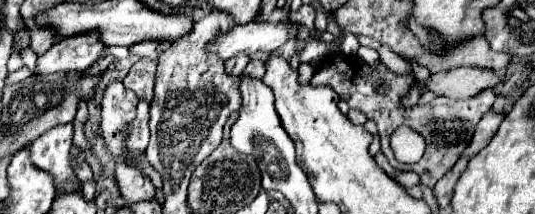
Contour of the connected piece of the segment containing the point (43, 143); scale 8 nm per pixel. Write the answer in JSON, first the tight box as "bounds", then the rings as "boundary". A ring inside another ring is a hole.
{"bounds":[31,124,81,192],"boundary":[[[73,124],[55,126],[45,136],[31,144],[33,166],[43,168],[53,176],[57,192],[81,192],[81,182],[73,174],[69,162],[69,148],[73,144]]]}

